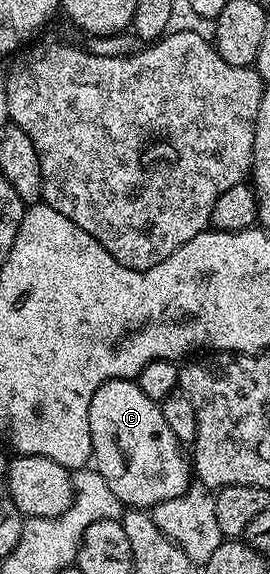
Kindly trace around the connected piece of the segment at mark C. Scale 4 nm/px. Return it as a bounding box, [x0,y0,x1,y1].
[89,378,193,510]

